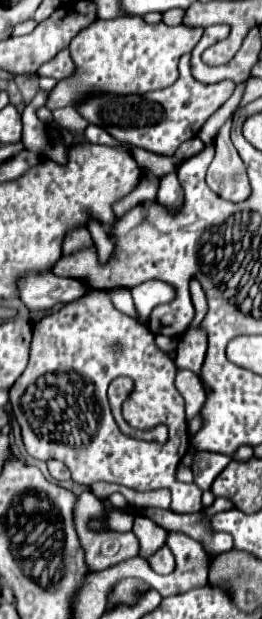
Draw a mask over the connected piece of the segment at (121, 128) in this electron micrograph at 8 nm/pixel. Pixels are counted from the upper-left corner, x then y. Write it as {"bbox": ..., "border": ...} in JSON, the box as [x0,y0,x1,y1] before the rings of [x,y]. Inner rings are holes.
{"bbox":[78,54,234,156],"border":[[[184,54],[180,58],[180,78],[172,86],[148,92],[144,96],[94,96],[78,106],[78,110],[90,124],[104,128],[120,142],[128,142],[154,154],[172,156],[182,142],[194,138],[194,134],[200,132],[204,122],[232,96],[232,92],[234,82],[230,80],[216,84],[198,82],[190,74],[190,54]]]}

